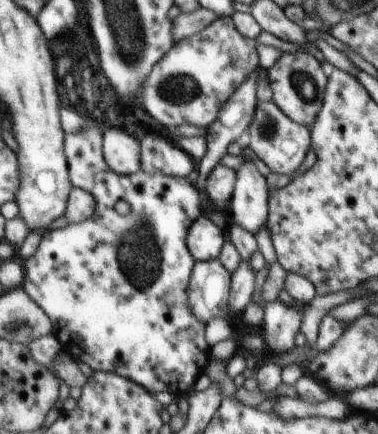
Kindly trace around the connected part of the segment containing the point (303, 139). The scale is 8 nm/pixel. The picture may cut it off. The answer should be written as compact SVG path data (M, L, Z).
M273 100L258 102L248 132L250 133L248 147L254 151L259 159L263 160L263 163L269 167L270 171L275 173L283 173L283 175L295 173L299 165L303 163L305 155L311 149L310 129L289 119L275 105Z

